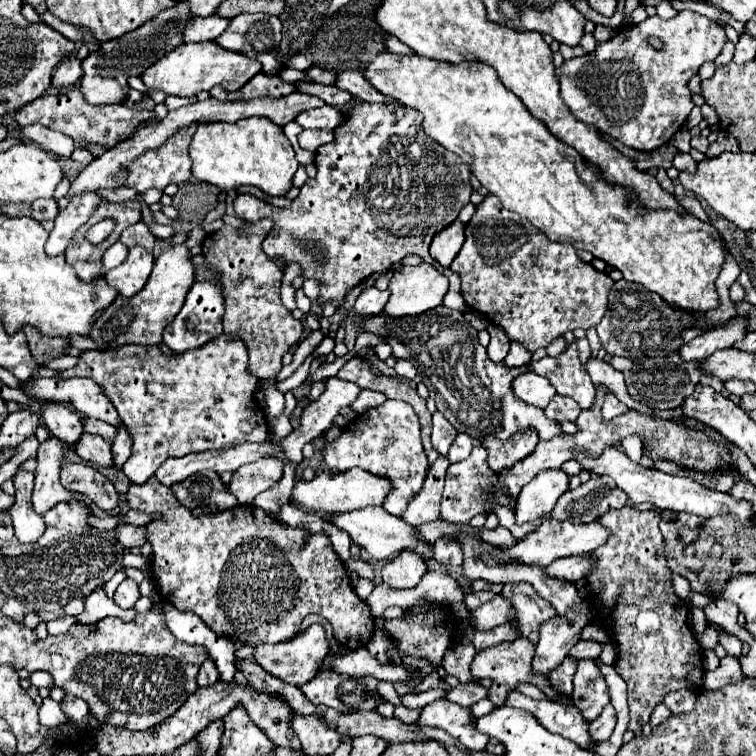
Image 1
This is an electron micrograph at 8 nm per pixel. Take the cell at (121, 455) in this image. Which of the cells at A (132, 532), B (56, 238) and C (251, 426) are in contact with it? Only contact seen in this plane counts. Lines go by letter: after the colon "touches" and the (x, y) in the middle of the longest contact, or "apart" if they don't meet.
A: apart
B: apart
C: touches (131, 444)

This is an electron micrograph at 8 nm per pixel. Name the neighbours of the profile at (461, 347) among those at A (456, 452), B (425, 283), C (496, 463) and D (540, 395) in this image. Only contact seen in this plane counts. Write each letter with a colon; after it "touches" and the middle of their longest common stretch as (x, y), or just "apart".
A: touches (466, 433)
B: touches (410, 315)
C: touches (513, 435)
D: touches (522, 399)

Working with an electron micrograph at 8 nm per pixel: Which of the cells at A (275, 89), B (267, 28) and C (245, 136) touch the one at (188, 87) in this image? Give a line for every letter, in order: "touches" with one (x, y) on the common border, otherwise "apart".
A: touches (236, 89)
B: touches (239, 53)
C: apart

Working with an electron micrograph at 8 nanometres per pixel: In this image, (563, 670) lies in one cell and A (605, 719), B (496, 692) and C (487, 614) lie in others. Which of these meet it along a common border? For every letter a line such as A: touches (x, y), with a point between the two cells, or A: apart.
A: apart
B: touches (551, 686)
C: apart

